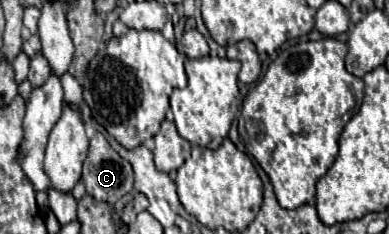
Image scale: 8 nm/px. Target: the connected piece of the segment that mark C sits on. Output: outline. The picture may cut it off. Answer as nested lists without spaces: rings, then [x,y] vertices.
[[[95,133],[89,141],[83,183],[93,199],[105,203],[115,203],[133,189],[133,169],[129,161],[119,157],[101,133]]]

